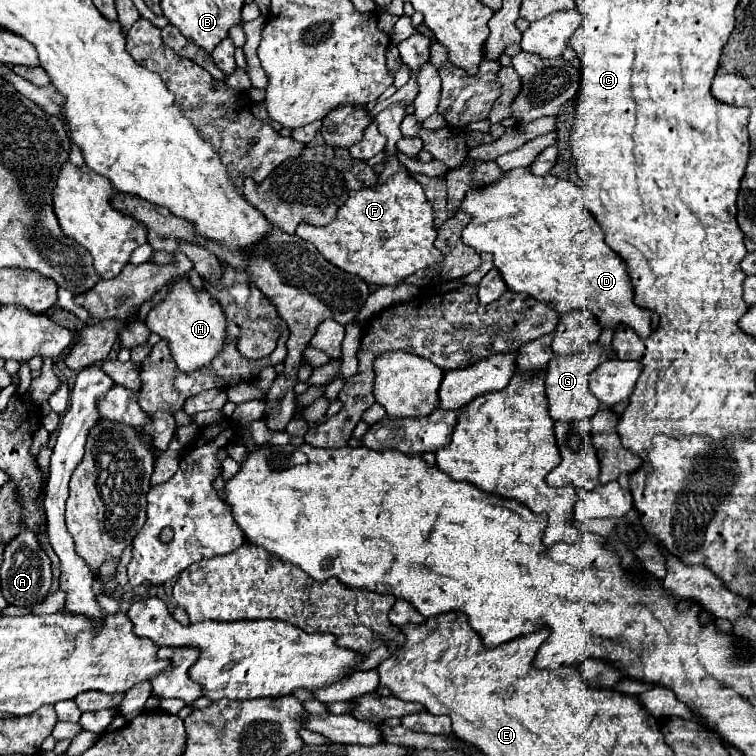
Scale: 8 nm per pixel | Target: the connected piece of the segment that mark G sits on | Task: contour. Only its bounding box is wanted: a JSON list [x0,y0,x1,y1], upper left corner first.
[546,340,614,420]

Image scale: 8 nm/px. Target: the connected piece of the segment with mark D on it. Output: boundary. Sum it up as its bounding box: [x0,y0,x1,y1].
[460,168,658,336]

